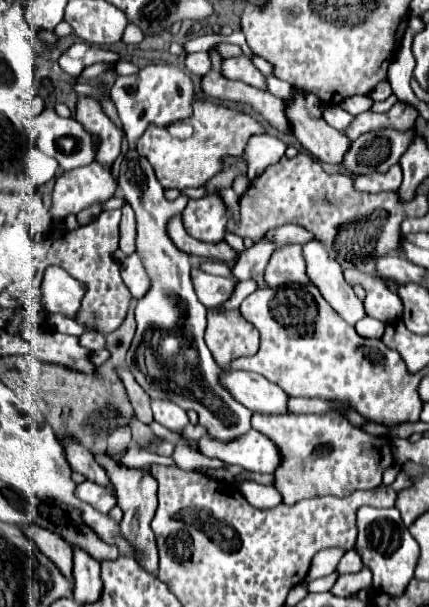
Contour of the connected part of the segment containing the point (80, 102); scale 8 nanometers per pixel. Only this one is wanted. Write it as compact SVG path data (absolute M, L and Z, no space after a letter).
M85 94L77 98L77 110L75 110L75 118L87 126L87 130L93 134L93 138L97 140L97 162L103 162L105 166L111 166L117 156L121 154L121 146L123 146L123 132L121 128L105 114L103 104Z

